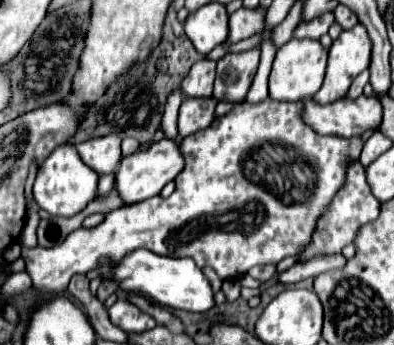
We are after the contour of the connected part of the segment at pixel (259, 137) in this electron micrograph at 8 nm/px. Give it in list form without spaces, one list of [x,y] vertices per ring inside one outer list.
[[[267,98],[261,104],[239,102],[229,114],[215,118],[215,122],[203,132],[183,138],[179,148],[185,166],[177,174],[177,188],[169,198],[155,196],[111,210],[99,226],[89,230],[77,228],[55,248],[21,248],[27,272],[33,278],[33,292],[39,296],[61,294],[73,274],[87,274],[97,266],[99,258],[107,256],[119,260],[137,248],[147,248],[171,258],[193,258],[199,268],[213,268],[221,280],[239,278],[253,266],[277,264],[285,256],[295,256],[305,244],[309,244],[317,218],[343,186],[345,166],[349,160],[359,158],[363,142],[361,138],[345,140],[339,136],[319,136],[303,120],[299,102],[275,102]]]

